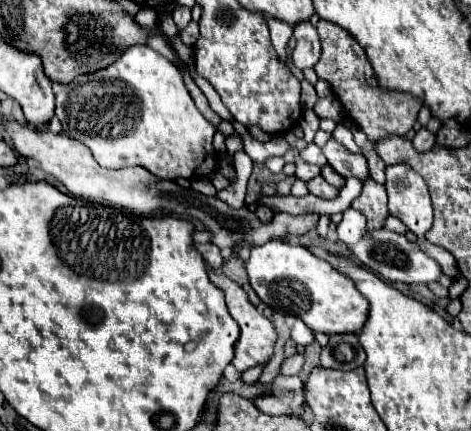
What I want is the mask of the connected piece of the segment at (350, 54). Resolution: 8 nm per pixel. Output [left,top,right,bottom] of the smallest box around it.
[314,20,422,142]

